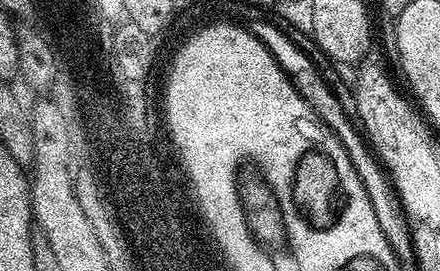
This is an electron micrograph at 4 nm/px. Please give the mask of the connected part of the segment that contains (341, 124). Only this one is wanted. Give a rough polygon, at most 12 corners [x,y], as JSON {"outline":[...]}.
{"outline":[[271,23],[250,24],[341,141],[394,247],[414,247],[391,179],[314,61]]}

